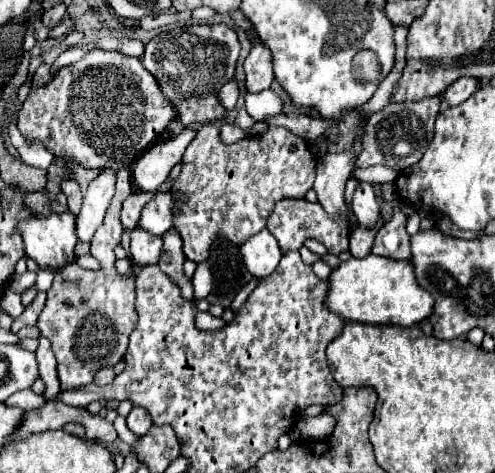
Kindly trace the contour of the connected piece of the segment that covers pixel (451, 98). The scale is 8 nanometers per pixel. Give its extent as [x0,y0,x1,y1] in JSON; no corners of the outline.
[443,76,479,106]

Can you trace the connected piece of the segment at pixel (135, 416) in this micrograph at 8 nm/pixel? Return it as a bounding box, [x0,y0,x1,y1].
[127,406,153,436]

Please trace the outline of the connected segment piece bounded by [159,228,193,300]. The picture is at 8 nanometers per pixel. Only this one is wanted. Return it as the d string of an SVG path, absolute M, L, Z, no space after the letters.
M171 228L161 238L163 238L163 250L161 250L161 260L159 260L161 272L165 272L179 286L181 296L185 300L193 300L191 280L187 280L183 274L185 254L181 250L181 236L177 236L177 230Z

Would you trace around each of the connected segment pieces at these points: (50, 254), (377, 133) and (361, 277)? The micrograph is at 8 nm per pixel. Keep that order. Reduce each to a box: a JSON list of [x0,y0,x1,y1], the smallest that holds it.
[[19,214,75,274],[357,96,443,172],[325,254,435,326]]

